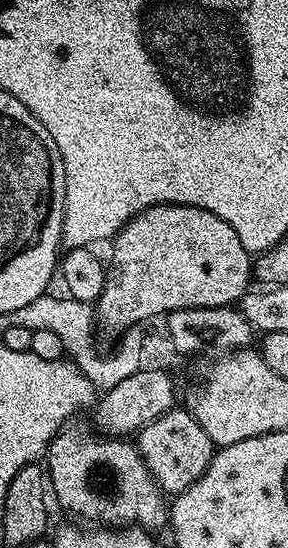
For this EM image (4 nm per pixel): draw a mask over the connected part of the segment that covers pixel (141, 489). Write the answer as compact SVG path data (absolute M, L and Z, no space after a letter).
M72 423L61 429L48 445L46 465L50 470L50 493L55 504L57 501L66 512L81 517L76 518L81 522L93 521L96 524L93 526L96 527L139 527L149 531L157 531L163 525L165 528L170 521L165 494L156 486L156 480L150 475L135 444L128 439L97 435L88 425L89 430L84 425L76 424Z

